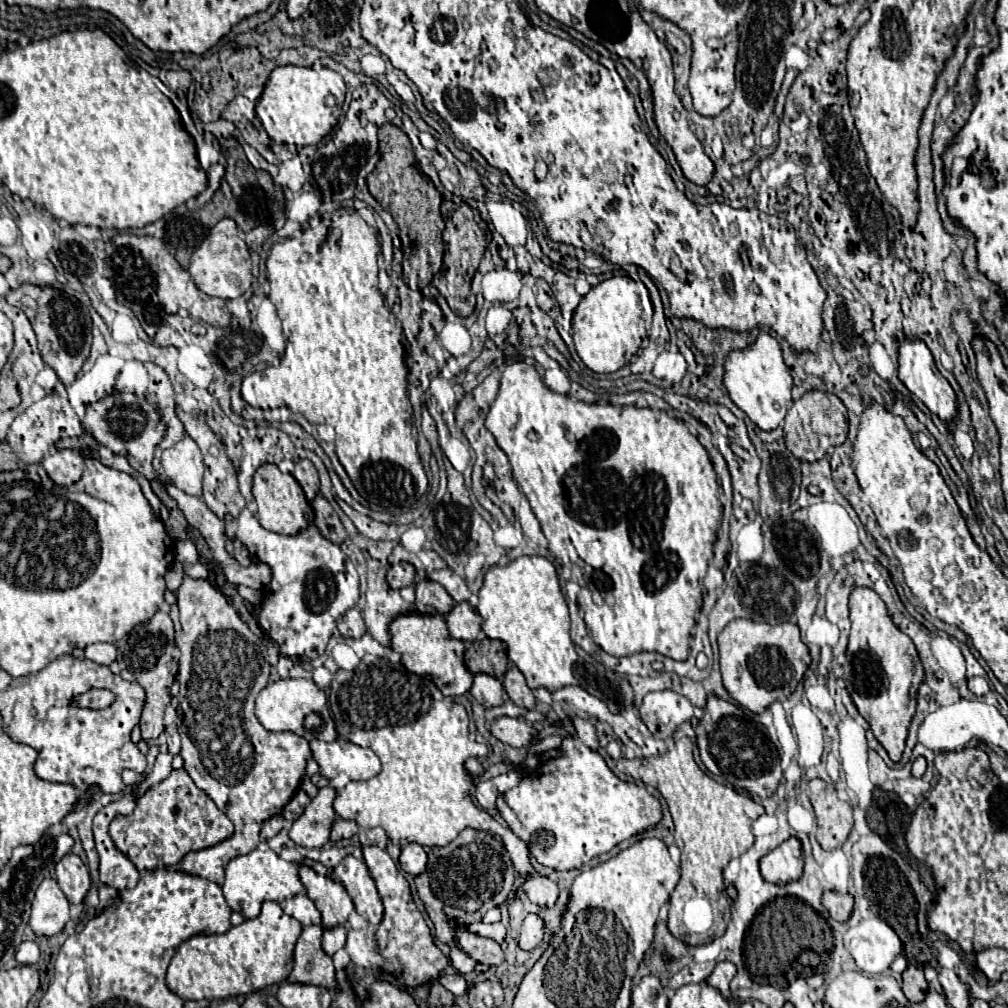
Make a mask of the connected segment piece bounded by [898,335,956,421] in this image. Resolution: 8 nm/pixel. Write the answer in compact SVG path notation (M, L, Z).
M902 337L900 347L898 347L898 379L906 385L906 389L916 395L934 415L938 415L942 421L950 421L956 417L956 395L950 387L950 383L938 373L934 365L934 357L926 343L922 339L912 339L912 337Z

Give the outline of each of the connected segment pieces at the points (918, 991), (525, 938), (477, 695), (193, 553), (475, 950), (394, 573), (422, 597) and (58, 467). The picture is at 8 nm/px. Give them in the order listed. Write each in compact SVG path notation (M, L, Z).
M908 965L908 969L902 973L902 991L906 999L912 1003L920 1003L926 995L926 989L928 989L928 983L924 979L924 973L918 967Z
M529 914L522 925L518 945L524 951L530 952L542 941L546 931L547 928L543 920L536 914Z
M484 673L474 675L474 683L470 689L470 695L476 699L476 703L480 703L482 707L496 707L502 705L502 695L504 695L504 687L498 679L488 677Z
M190 537L176 543L175 559L184 565L198 561L196 545Z
M458 927L454 941L456 941L458 947L462 947L478 963L484 963L484 965L490 965L490 967L498 967L500 963L504 963L504 951L492 939L478 937L474 933L464 931L464 927Z
M398 563L396 567L392 565L388 569L386 579L392 589L402 589L402 587L414 585L414 567L410 563Z
M422 579L416 583L416 609L420 613L446 615L452 607L454 607L454 601L442 585L430 579Z
M58 449L44 457L42 467L56 485L72 485L82 477L84 457L72 449Z

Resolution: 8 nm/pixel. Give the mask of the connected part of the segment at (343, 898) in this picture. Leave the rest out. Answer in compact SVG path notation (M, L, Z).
M300 865L298 875L306 889L306 895L314 901L314 905L322 913L322 925L324 927L344 925L348 915L354 911L354 903L344 885L330 877L318 875L308 865Z

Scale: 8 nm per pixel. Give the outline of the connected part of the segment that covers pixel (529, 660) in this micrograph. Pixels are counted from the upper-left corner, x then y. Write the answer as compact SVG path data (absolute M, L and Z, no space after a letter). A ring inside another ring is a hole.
M534 555L520 557L504 567L490 567L478 597L480 603L476 609L484 619L482 631L490 639L500 639L508 645L508 659L522 671L532 691L544 687L554 693L562 687L576 685L602 699L612 713L620 713L620 709L626 707L620 689L620 683L626 683L624 677L612 669L598 673L594 665L588 665L578 657L570 639L568 607L558 585L556 569L548 559Z

